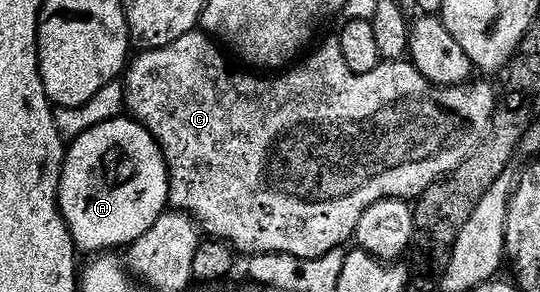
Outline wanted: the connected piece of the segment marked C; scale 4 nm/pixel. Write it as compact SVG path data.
M195 29L174 40L174 44L166 44L157 50L144 50L137 58L135 55L123 75L127 113L143 124L160 145L167 166L168 200L171 209L189 214L209 239L227 242L233 251L241 255L285 254L299 258L317 258L331 250L341 249L345 245L343 242L347 238L349 241L355 235L358 220L362 220L362 212L366 212L366 208L378 204L383 198L419 198L426 192L426 188L430 188L430 184L440 182L454 168L458 168L458 164L462 164L462 160L466 160L466 156L470 156L474 148L478 148L482 136L486 136L492 123L498 93L496 94L495 88L488 82L472 80L463 86L436 86L426 76L422 76L422 72L412 67L411 61L408 60L381 61L380 66L374 68L374 72L355 74L350 72L350 68L346 68L339 37L332 36L318 46L295 64L271 76L261 76L256 72L239 74L228 67L228 62L224 59L225 51L209 35Z

